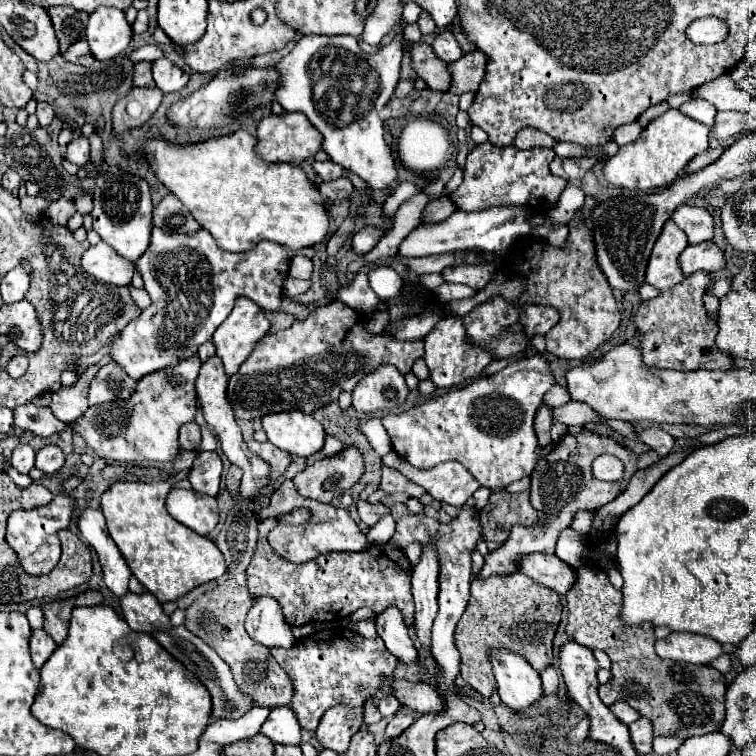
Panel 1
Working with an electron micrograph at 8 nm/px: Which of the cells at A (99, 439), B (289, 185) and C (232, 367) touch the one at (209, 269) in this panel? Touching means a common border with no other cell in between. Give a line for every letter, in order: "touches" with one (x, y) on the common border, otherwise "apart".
A: touches (166, 367)
B: touches (243, 251)
C: touches (233, 308)

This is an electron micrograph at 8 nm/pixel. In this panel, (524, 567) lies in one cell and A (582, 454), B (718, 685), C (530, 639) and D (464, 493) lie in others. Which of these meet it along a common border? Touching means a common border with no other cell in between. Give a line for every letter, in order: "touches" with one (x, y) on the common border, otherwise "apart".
A: touches (530, 553)
B: touches (572, 586)
C: touches (538, 583)
D: apart

